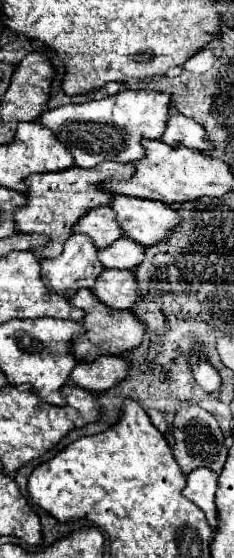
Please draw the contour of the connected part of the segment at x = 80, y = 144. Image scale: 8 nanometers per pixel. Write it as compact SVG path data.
M119 91L113 97L87 101L81 105L63 105L45 111L39 123L49 127L55 137L69 147L77 167L95 167L103 161L139 161L145 157L143 139L161 139L169 121L171 95L159 91Z

